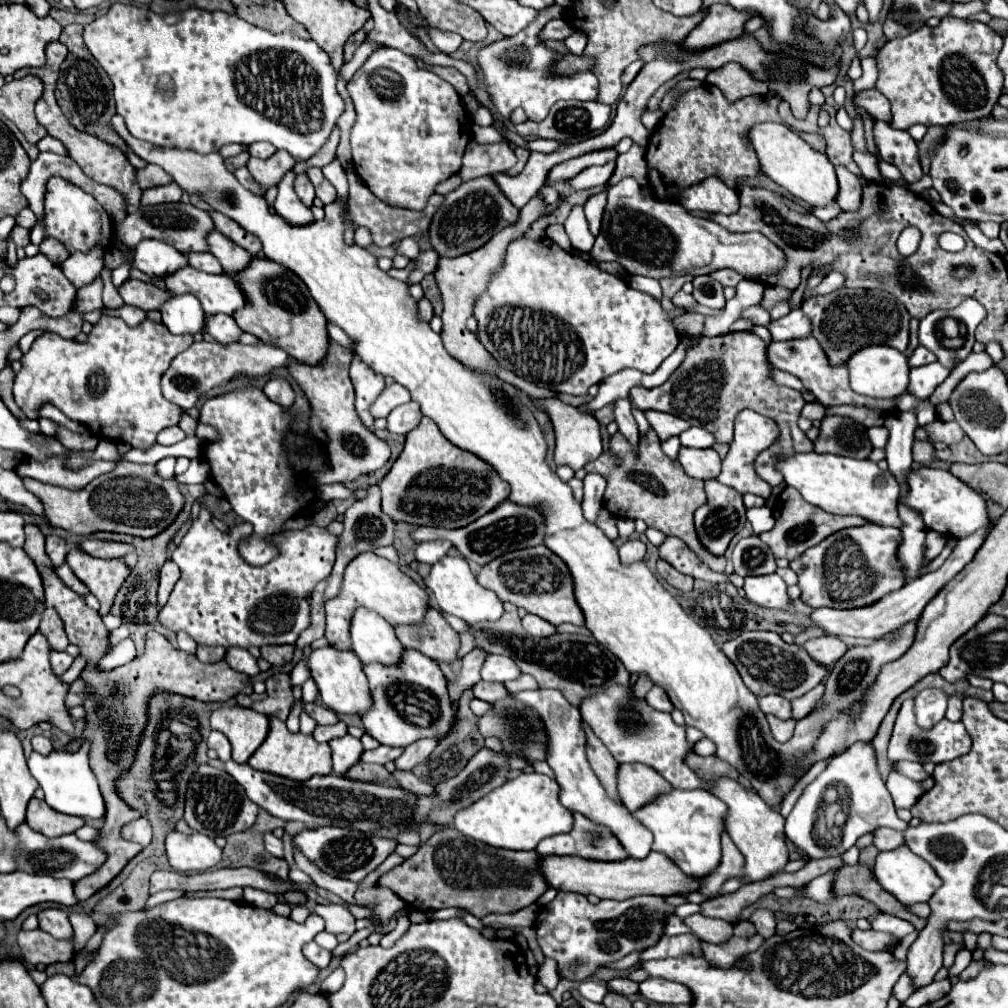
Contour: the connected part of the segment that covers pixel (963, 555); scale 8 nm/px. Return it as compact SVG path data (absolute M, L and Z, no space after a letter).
M989 524L987 528L981 528L979 532L967 536L967 538L961 538L957 548L951 552L951 556L945 560L945 564L935 570L935 572L927 572L925 576L921 578L915 578L911 582L907 582L899 592L891 592L891 596L885 596L883 600L879 600L877 604L873 606L867 606L867 608L853 608L853 610L835 610L835 608L817 608L813 610L813 620L823 626L825 630L837 634L837 636L853 636L853 638L865 638L865 640L877 640L881 638L883 634L891 632L891 630L897 630L901 628L903 624L911 622L911 620L917 620L919 614L923 612L923 608L929 604L929 600L955 576L959 574L975 556L975 552L981 548L981 544L985 542L989 530L991 530L993 524Z

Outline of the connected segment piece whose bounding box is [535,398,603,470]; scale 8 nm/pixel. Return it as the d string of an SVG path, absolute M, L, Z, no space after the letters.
M557 398L535 400L535 404L551 416L551 422L555 428L555 440L557 440L557 448L555 448L555 462L557 464L567 464L573 470L581 470L587 462L597 460L601 456L603 438L601 438L601 426L599 426L599 420L595 418L595 414L581 412L579 408L567 406Z

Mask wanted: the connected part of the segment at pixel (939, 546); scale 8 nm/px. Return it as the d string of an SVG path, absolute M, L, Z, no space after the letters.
M927 532L927 540L925 540L925 560L927 560L927 564L929 562L933 562L939 554L941 554L941 550L943 550L943 546L945 546L945 542L947 542L947 538L945 536L939 536L939 532Z

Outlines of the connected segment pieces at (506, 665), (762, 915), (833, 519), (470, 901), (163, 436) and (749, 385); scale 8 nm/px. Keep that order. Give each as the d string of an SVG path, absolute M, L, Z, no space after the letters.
M487 656L481 668L481 678L489 682L507 682L519 676L519 668L515 668L515 662L511 662L511 658L507 656Z
M759 908L753 912L753 916L749 918L749 922L755 924L757 932L763 936L763 938L769 938L775 934L775 912L773 910L767 910L767 908Z
M785 488L783 494L779 494L779 498L775 500L773 506L773 516L777 520L775 528L771 532L761 534L761 540L775 552L775 558L787 558L787 560L795 560L797 556L801 556L807 548L817 546L821 540L825 540L829 534L835 534L843 528L853 528L853 526L863 526L869 520L863 520L861 516L835 516L835 514L827 514L821 508L815 508L813 504L805 502L799 494L799 490L795 488Z
M445 826L437 830L415 856L407 858L403 864L395 866L393 870L381 876L381 886L391 888L399 898L403 898L409 906L419 910L439 910L439 908L465 908L473 916L483 918L485 914L509 914L517 912L525 906L537 902L537 898L547 890L547 880L539 868L539 854L537 852L511 852L503 848L493 848L483 842L475 842L469 836L461 834L453 826Z
M171 426L171 428L165 428L163 432L159 432L157 436L157 442L159 444L177 444L185 438L185 432L179 428L179 426Z
M729 332L717 338L703 338L687 352L685 362L679 366L679 370L673 372L673 376L663 386L651 390L635 386L631 388L631 398L641 410L669 412L687 420L691 426L705 428L715 436L715 442L719 444L733 442L735 416L743 408L751 408L757 414L773 418L781 428L781 436L755 460L757 476L769 486L777 486L779 482L783 482L783 476L775 472L775 460L779 456L813 450L813 442L797 426L805 400L797 390L779 386L773 380L771 366L767 362L767 344L753 332Z

